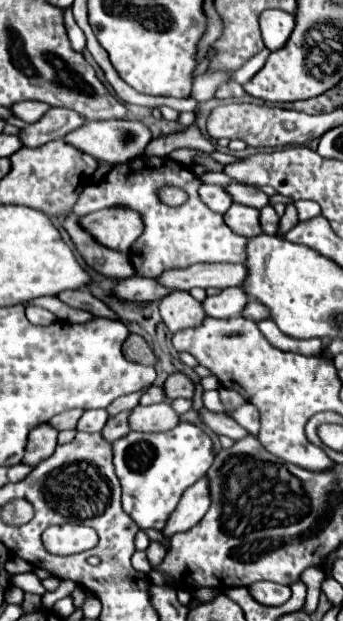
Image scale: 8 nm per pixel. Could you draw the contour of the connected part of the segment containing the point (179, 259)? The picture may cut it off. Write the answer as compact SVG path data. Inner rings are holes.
M140 156L134 162L114 166L102 182L86 186L86 190L82 190L74 206L74 212L78 216L84 216L112 206L126 206L138 210L144 220L144 234L138 238L138 242L132 244L130 262L138 274L148 278L158 278L160 274L172 268L188 268L192 264L198 264L198 258L202 258L202 262L246 262L248 238L232 232L226 226L224 216L212 212L200 200L198 194L200 186L202 186L202 178L196 176L184 164L174 162L170 158ZM164 184L174 184L184 188L190 200L178 208L162 206L156 190Z

